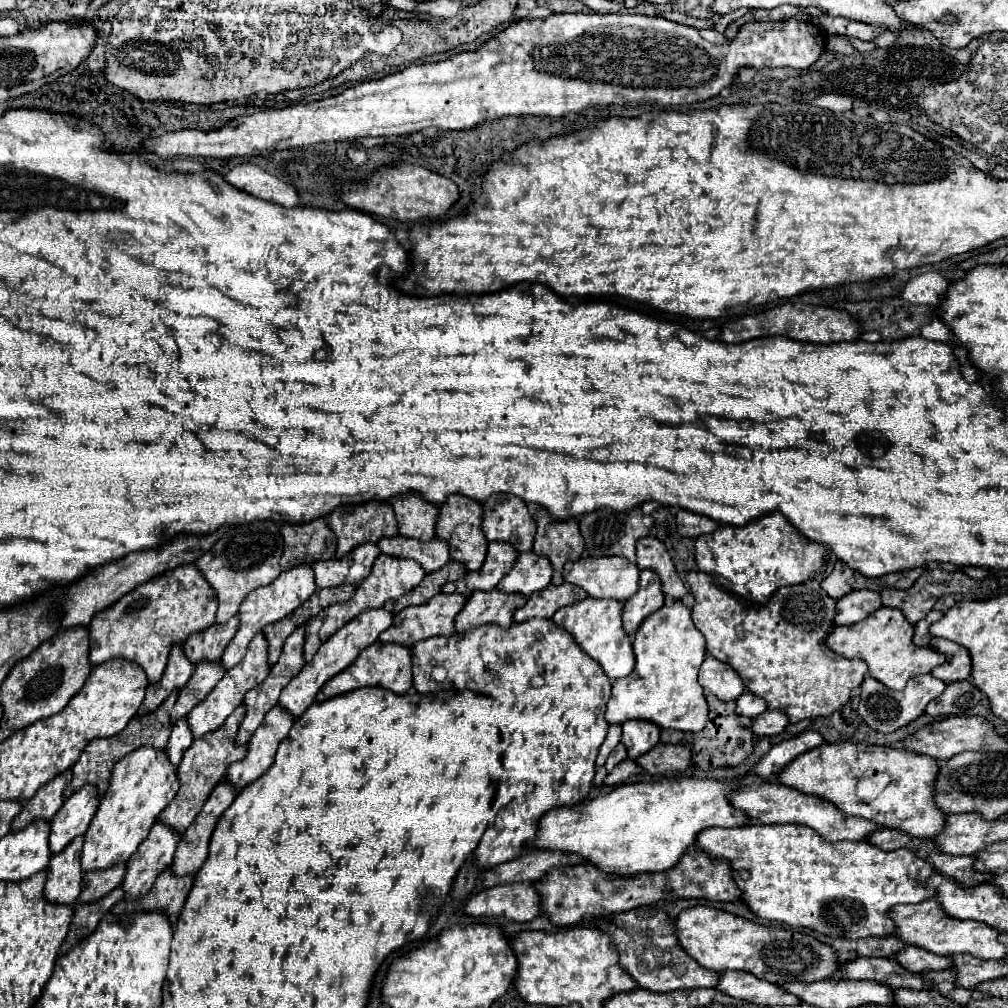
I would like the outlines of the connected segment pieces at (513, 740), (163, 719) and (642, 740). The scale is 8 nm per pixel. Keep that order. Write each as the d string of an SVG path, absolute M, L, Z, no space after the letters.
M530 619L524 623L514 623L510 629L500 629L496 625L476 627L466 635L452 637L430 637L412 647L412 673L414 689L422 695L432 691L432 669L444 667L452 675L454 689L470 689L480 695L490 695L502 701L506 711L506 725L502 731L502 777L498 781L498 791L490 807L488 829L476 849L474 863L480 869L488 869L508 859L516 859L520 853L528 851L528 845L538 835L538 823L542 815L556 807L574 807L582 803L590 789L596 773L594 761L598 747L606 739L608 723L604 719L606 701L610 697L610 679L604 675L602 667L584 655L576 641L550 619Z
M172 691L166 701L152 713L148 715L142 715L142 717L134 717L126 729L122 729L118 735L114 737L108 737L108 739L94 739L90 741L82 755L78 757L76 765L72 767L72 781L70 781L70 789L72 791L78 791L82 785L94 785L98 789L98 797L104 795L106 787L108 787L108 779L110 779L110 773L112 773L112 767L124 757L128 755L130 751L142 747L142 745L150 745L154 749L164 749L166 743L168 743L168 737L170 737L170 729L172 729L172 721L170 721L170 713L172 713L172 707L176 703L176 697L178 697L178 691Z
M626 721L622 725L620 741L628 751L628 757L636 759L660 743L660 727L650 721Z

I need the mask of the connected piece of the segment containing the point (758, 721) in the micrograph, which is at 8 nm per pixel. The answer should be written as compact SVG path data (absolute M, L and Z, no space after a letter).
M764 711L758 717L754 717L752 731L756 737L778 735L780 731L784 731L786 725L788 725L788 717L782 711Z

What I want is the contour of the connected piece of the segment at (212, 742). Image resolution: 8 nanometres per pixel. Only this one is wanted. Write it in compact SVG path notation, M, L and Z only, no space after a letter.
M240 705L226 719L226 723L220 729L204 735L202 739L194 739L194 743L186 749L186 753L184 753L180 765L178 765L180 789L178 789L176 797L172 799L172 803L158 817L158 821L168 825L170 829L174 829L174 833L182 835L184 829L188 829L194 823L196 815L200 813L200 809L206 803L206 799L212 793L212 789L224 779L230 763L240 761L246 755L246 745L244 747L236 747L236 743L234 743L234 737L236 737L236 731L238 731L242 719L244 719L244 705Z

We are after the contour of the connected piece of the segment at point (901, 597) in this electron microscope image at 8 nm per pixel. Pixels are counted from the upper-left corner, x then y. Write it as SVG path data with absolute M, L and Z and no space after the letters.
M942 565L942 567L936 567L936 569L926 569L918 581L906 589L906 591L896 591L896 589L882 589L880 595L882 595L882 603L888 605L888 607L896 607L896 609L902 609L904 617L914 625L918 623L920 619L924 619L924 615L934 607L936 599L942 597L942 595L950 595L950 593L974 593L974 595L980 595L980 597L988 597L994 593L994 589L998 589L998 579L996 575L988 575L986 579L972 579L968 577L966 573L962 573L958 567L954 565Z

